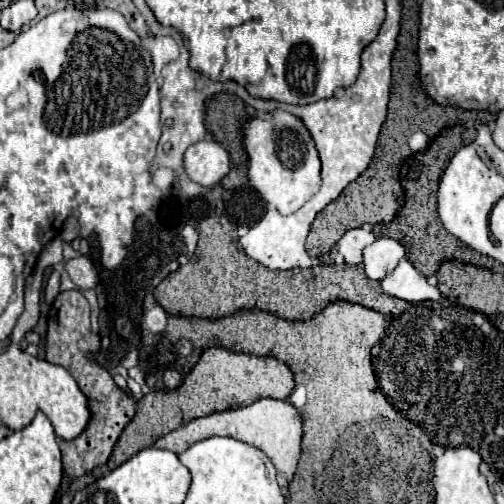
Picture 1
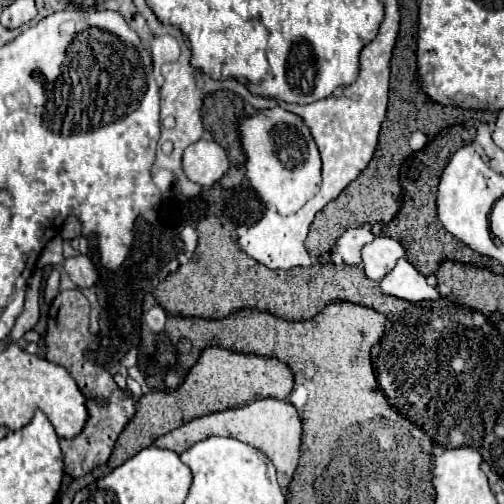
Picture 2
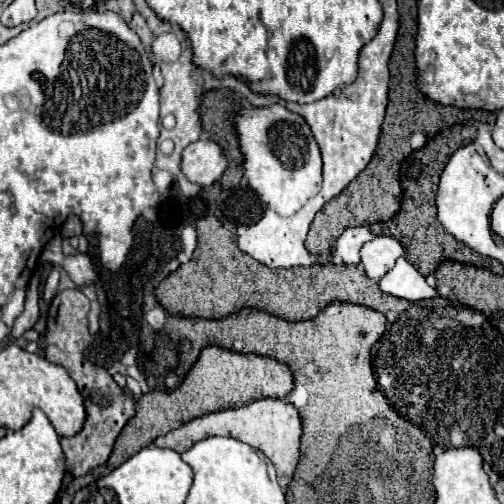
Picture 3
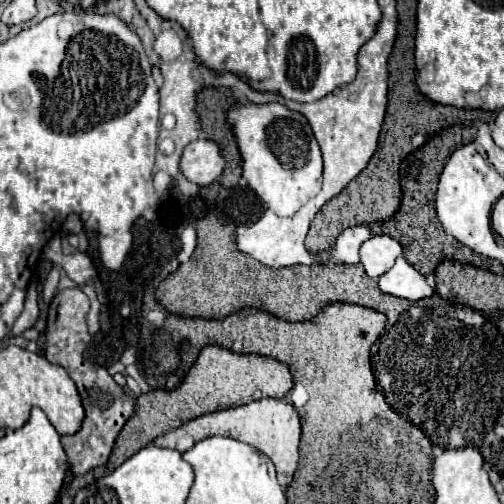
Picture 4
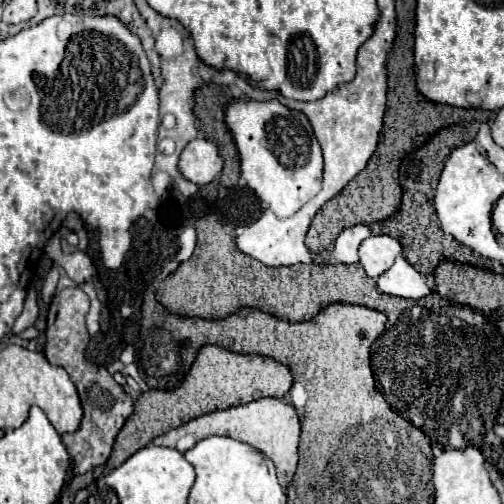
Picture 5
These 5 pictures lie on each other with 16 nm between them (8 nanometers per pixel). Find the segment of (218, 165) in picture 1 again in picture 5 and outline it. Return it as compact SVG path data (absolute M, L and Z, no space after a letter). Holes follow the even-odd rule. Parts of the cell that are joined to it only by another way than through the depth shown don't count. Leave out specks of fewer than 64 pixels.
M204 136L188 142L178 160L180 174L198 186L212 182L220 174L222 166L224 160L220 160L216 146L210 140L204 140Z

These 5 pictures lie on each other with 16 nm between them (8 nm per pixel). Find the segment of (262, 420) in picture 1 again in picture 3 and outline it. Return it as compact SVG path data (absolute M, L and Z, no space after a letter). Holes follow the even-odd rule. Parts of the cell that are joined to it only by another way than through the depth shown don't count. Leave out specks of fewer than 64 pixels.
M262 398L262 400L254 400L254 402L240 406L240 408L228 408L228 410L220 410L220 412L212 412L212 414L194 418L176 430L170 430L164 436L158 436L154 440L154 444L160 448L176 450L176 452L186 452L188 446L192 446L204 438L230 436L230 438L236 438L240 442L246 442L246 444L262 450L276 466L280 486L286 488L292 482L292 474L294 474L296 464L298 464L300 434L302 434L300 416L290 402L278 400L278 398Z

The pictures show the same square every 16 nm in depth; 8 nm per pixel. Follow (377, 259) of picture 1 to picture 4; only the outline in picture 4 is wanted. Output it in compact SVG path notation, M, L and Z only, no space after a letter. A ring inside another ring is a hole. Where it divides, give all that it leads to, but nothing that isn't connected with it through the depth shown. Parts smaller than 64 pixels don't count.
M372 236L360 246L360 262L366 274L378 280L386 270L392 268L394 260L402 256L402 246L390 236Z

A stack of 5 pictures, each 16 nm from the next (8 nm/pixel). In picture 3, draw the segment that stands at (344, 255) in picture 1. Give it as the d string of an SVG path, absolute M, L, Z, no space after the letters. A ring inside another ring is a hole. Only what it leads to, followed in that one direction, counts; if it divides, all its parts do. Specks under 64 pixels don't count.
M368 224L346 228L336 240L334 254L342 260L343 264L360 264L360 248L368 240L372 240L372 232Z

